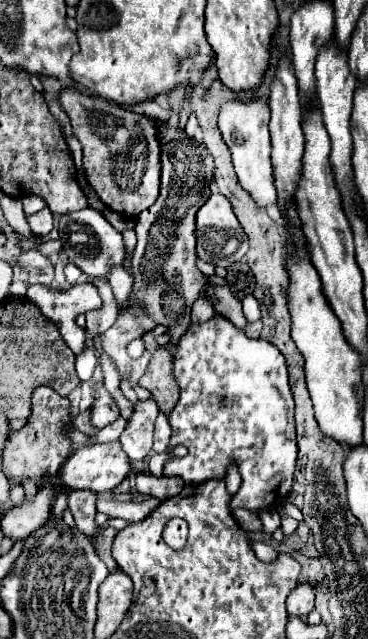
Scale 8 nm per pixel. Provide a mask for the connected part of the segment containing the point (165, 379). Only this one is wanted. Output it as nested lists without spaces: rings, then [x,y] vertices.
[[[158,348],[140,378],[140,386],[152,392],[160,412],[170,414],[178,402],[178,386],[172,374],[172,354],[166,348]]]

